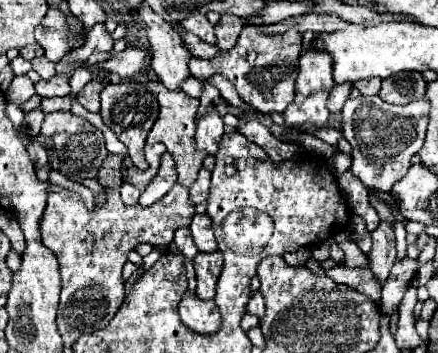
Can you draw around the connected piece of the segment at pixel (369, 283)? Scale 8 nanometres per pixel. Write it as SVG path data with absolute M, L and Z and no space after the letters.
M335 265L333 269L327 271L327 275L335 283L343 283L347 287L353 287L353 289L365 293L365 295L371 299L375 299L379 303L382 284L377 279L373 279L373 275L371 275L369 269L351 269L351 267Z

